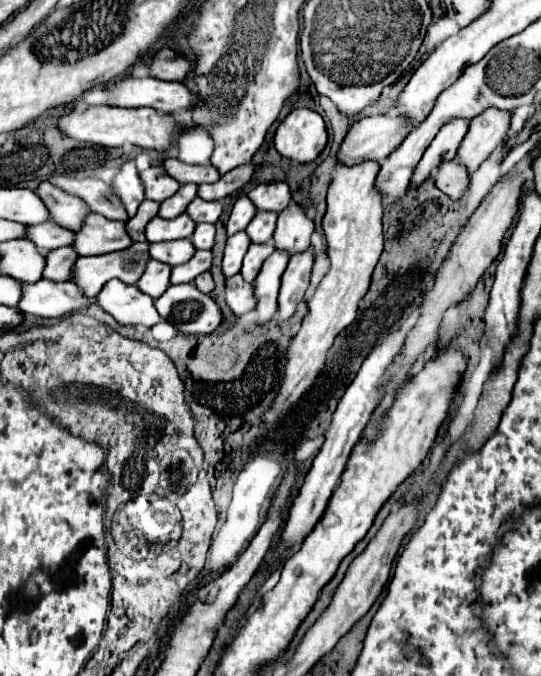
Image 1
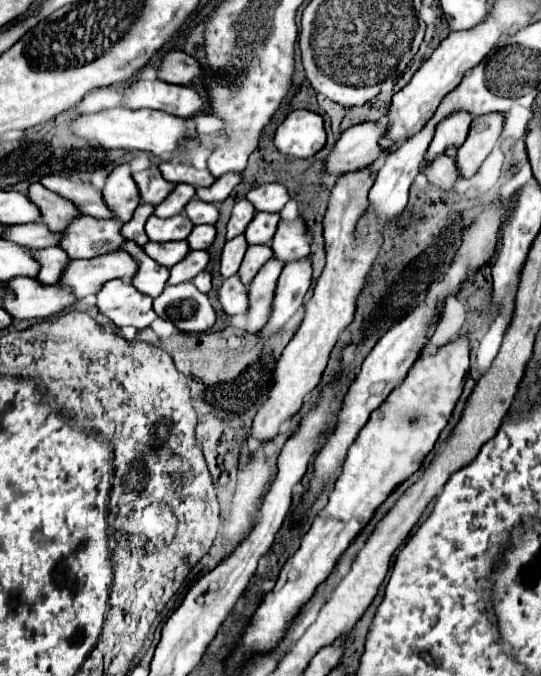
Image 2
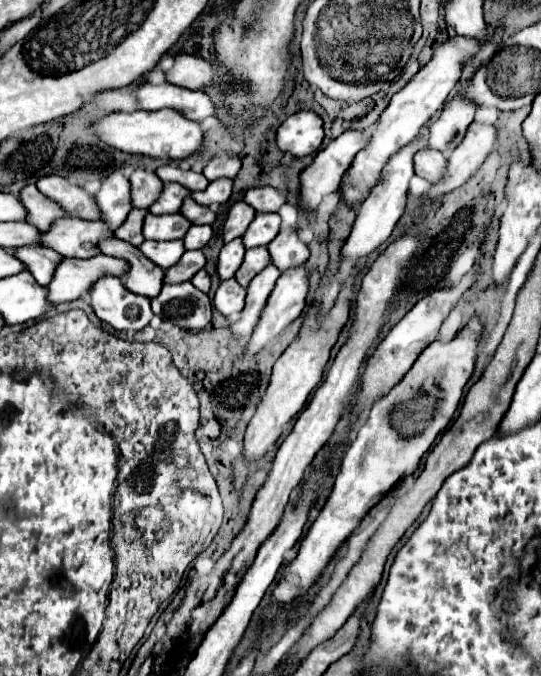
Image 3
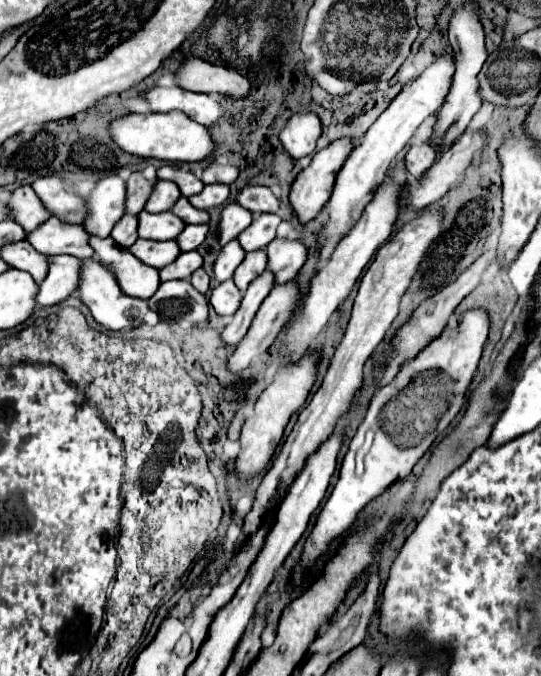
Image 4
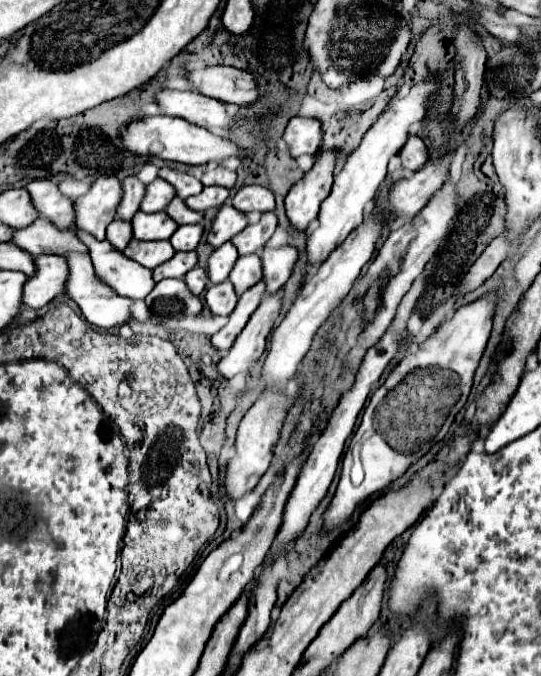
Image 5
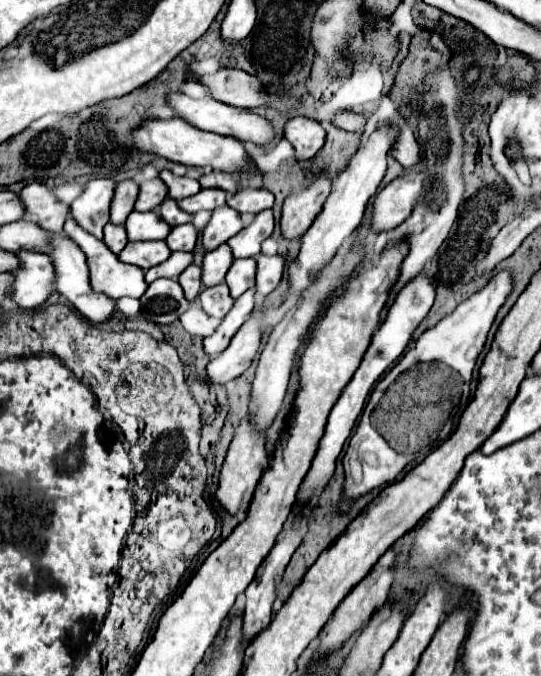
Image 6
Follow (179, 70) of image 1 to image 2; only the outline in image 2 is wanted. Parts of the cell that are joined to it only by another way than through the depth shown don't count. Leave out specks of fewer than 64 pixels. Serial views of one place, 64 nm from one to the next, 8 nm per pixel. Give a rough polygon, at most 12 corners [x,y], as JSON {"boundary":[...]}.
{"boundary":[[180,50],[164,54],[158,78],[190,84],[202,66]]}

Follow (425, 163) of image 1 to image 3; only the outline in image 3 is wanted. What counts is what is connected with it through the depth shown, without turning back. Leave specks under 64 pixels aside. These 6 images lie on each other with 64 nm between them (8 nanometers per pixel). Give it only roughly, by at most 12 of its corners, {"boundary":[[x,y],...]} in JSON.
{"boundary":[[454,94],[430,126],[430,148],[454,150],[476,106]]}

